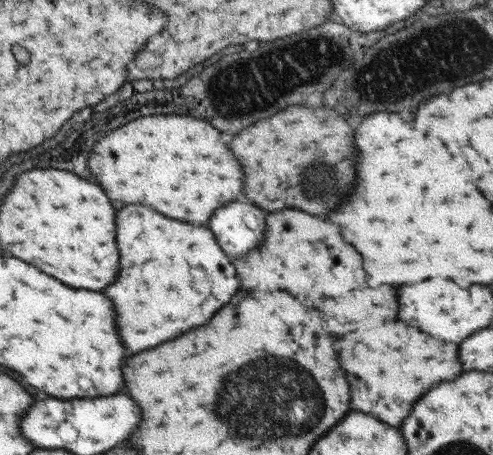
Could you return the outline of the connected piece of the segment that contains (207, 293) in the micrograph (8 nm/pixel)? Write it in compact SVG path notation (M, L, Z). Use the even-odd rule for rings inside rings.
M130 204L118 212L118 250L122 256L122 276L118 276L104 294L116 304L122 340L132 352L154 348L182 336L182 332L208 324L208 320L240 290L242 280L210 228L166 218L144 204Z

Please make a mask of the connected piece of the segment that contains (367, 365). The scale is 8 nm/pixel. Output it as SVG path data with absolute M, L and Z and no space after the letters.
M398 320L380 324L370 330L360 328L356 332L346 334L346 340L342 336L336 348L342 354L342 368L346 370L346 378L350 384L352 410L362 410L364 414L370 414L389 426L400 427L401 423L411 414L410 410L417 404L417 400L424 396L434 384L452 380L464 372L460 354L458 354L458 346L459 344L430 338L420 328L410 328Z

